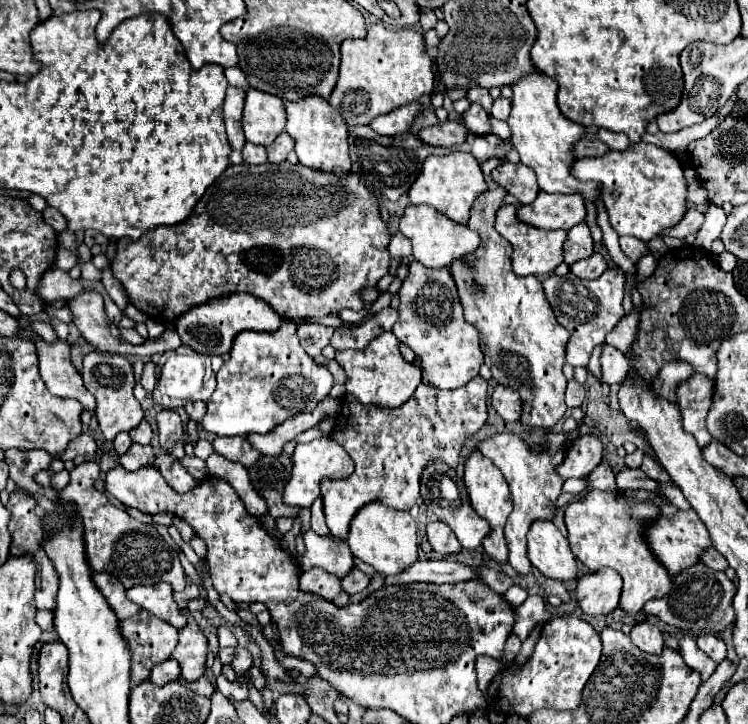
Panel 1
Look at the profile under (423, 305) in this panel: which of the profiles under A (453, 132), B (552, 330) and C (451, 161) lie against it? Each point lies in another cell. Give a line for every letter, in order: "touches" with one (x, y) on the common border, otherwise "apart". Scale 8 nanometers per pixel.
A: apart
B: touches (463, 314)
C: apart

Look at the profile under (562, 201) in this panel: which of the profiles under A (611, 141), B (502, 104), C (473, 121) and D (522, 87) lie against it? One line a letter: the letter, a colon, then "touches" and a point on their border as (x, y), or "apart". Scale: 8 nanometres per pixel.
A: apart
B: apart
C: apart
D: touches (564, 192)

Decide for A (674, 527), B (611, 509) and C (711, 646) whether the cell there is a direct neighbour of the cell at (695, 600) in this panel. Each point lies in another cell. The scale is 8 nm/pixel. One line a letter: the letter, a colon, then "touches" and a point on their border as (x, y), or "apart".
A: touches (692, 565)
B: touches (655, 598)
C: touches (709, 631)

